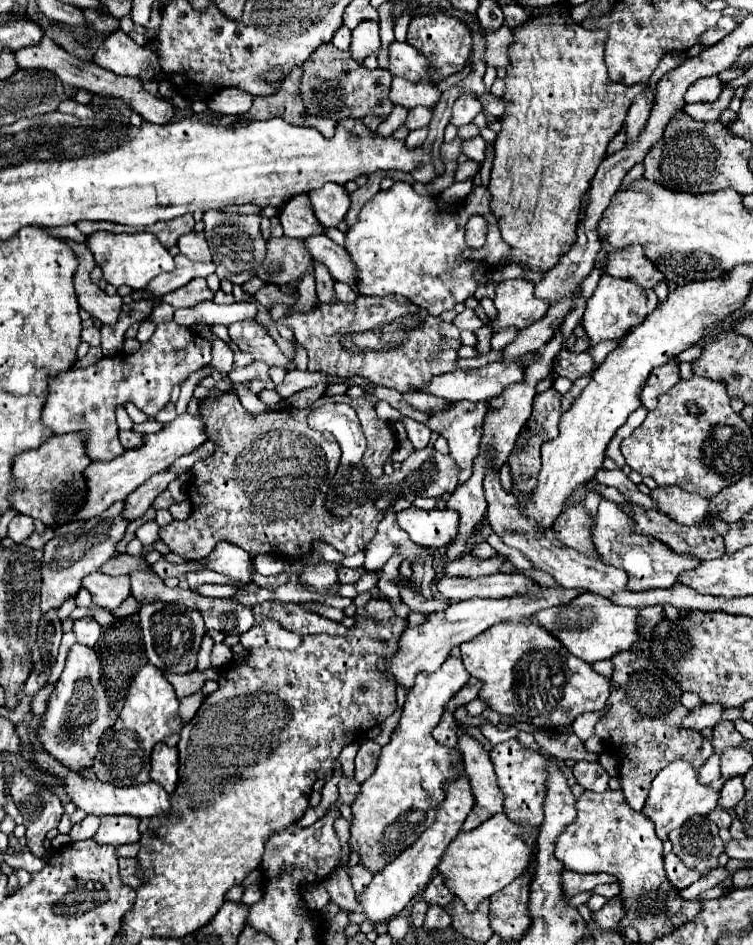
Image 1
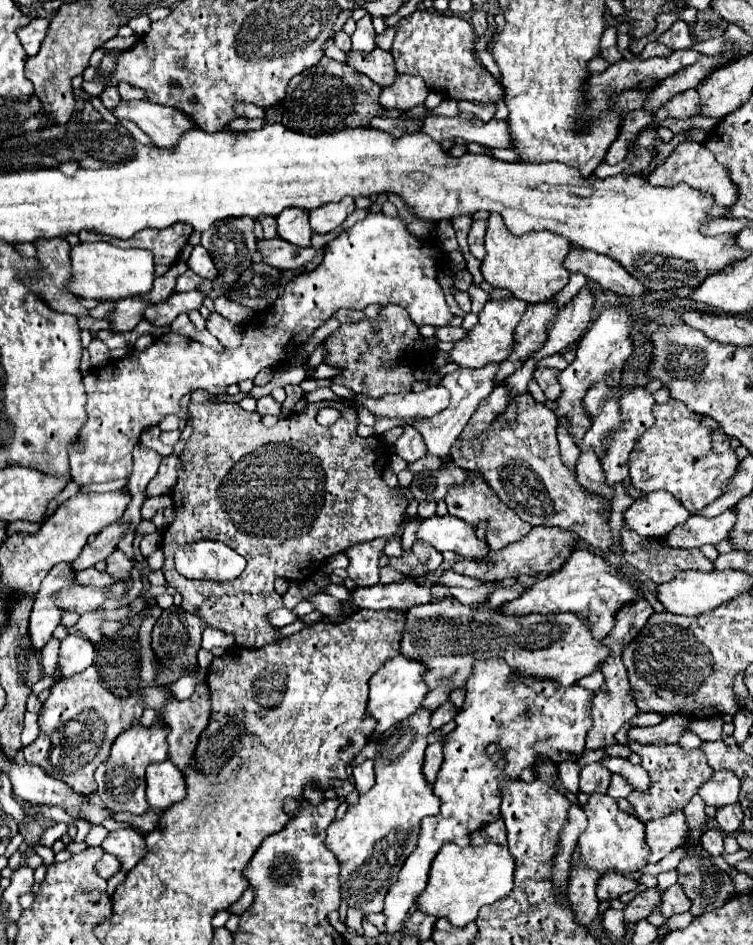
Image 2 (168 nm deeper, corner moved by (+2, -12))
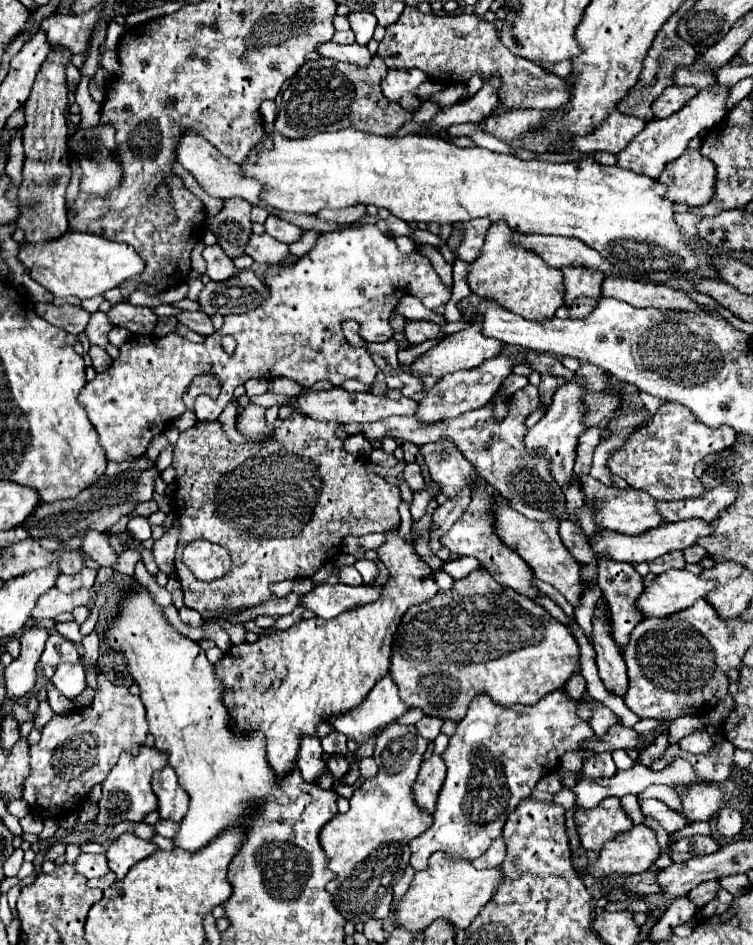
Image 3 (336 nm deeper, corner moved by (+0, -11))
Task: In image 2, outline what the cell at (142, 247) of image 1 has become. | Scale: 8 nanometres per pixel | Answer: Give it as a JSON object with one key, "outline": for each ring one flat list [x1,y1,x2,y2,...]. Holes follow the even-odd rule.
{"outline":[[105,241,79,243,71,249,73,279,69,281,71,293,77,297,93,297,97,301,119,301,125,297,145,295,153,289,155,261,147,249,121,249]]}

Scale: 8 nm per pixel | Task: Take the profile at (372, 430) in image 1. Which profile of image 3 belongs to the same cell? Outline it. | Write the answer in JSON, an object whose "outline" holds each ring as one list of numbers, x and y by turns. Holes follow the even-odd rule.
{"outline":[[293,412,275,430,273,438,275,440,265,446,235,446,227,440,219,422,197,422,193,428,181,432,175,444,173,468,177,472,177,488,173,494,173,508,181,520,175,572,185,594,185,606,197,610,205,620,209,620,213,612,245,610,269,600,269,586,273,582,313,576,329,558,339,554,341,540,349,534,365,536,371,532,387,532,399,524,399,488,367,472,365,462,355,460,343,450,347,434,337,422,319,422],[197,538,207,538,229,550,233,566,225,578,202,582,193,578,189,570,179,570,179,552,185,542]]}

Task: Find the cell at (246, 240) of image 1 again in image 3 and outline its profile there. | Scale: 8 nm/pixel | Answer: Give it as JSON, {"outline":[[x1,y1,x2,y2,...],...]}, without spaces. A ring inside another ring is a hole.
{"outline":[[227,198,225,208,209,222,217,236,217,244,229,258,245,254,245,244,251,236,251,204,245,198]]}

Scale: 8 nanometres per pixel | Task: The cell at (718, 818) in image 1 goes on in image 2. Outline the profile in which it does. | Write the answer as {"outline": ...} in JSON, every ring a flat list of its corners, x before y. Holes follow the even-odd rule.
{"outline":[[707,829,701,835,701,845,711,855,721,855,723,853,723,839,725,839,725,833,723,831,719,831,719,829]]}

